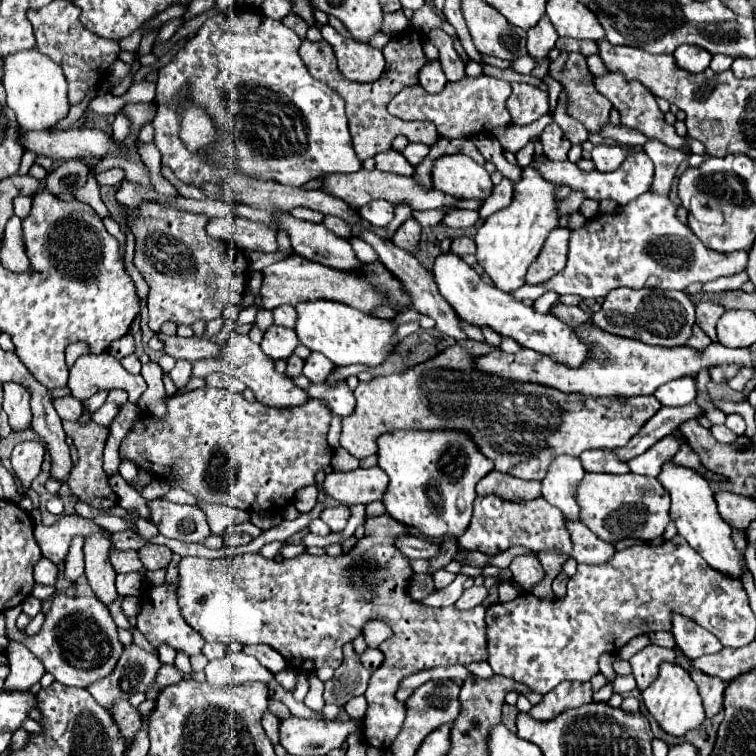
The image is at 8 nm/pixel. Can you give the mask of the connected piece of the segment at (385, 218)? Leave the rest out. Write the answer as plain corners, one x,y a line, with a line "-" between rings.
375,200
375,202
369,202
367,206
361,206
359,214
373,226
387,226
393,220
393,206
391,202

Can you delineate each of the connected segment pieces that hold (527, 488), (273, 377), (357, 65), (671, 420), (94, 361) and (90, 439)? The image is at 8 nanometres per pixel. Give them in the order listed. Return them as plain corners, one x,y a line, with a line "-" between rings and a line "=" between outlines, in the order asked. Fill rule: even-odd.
491,470
487,476
483,476
483,480
479,480
477,494
479,496
495,494
503,500
523,502
523,500
541,498
539,486
541,486
541,482
537,482
537,480
521,480
521,478
515,478
511,474
=
231,332
229,338
219,344
221,346
221,354
217,358
203,358
199,362
193,362
193,376
195,378
205,378
207,374
211,372
217,372
219,368
226,368
226,373
229,376
235,376
239,380
245,382
247,388
253,390
255,398
263,404
269,404
269,406
277,406
277,408
287,408
287,406
301,406
307,402
307,392
301,390
287,374
279,374
275,370
275,362
271,362
271,358
267,358
263,352
261,352
261,346
255,344
247,334
237,334
237,332
=
325,24
321,28
323,40
327,40
337,56
341,74
351,82
377,82
385,70
383,52
371,44
357,42
353,38
341,36
333,26
=
691,402
687,404
687,408
661,408
643,428
639,434
635,434
635,438
631,438
631,442
627,446
621,448
613,448
611,452
617,454
619,460
631,460
635,456
639,456
641,452
649,450
651,444
655,444
657,440
661,440
663,436
667,436
671,430
675,430
683,418
697,418
697,414
701,414
703,410
=
103,352
79,356
69,372
67,386
71,390
71,396
79,400
87,400
99,390
123,388
129,392
129,400
137,402
139,396
145,392
147,382
143,382
141,374
129,374
117,358
=
63,422
63,430
67,436
73,438
73,444
77,446
79,452
79,462
73,466
71,476
67,480
71,492
81,500
87,502
95,508
111,508
117,504
117,494
109,488
107,484
107,474
103,472
103,448
105,448
105,440
109,434
109,428
97,426
95,422
89,424
79,424
79,422

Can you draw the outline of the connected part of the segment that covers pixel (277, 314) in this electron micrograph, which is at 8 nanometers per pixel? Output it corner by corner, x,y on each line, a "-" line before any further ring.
277,306
273,310
273,318
275,318
275,324
293,328
295,326
295,320
297,320
297,312
295,312
293,306

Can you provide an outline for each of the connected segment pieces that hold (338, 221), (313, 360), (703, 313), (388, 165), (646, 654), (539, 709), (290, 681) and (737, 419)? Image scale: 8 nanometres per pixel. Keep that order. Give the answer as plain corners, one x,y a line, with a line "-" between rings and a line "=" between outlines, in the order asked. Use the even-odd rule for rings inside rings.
325,216
325,218
323,218
323,224
325,224
331,232
335,232
337,236
341,236
341,238
351,238
351,228
347,226
347,222
345,222
343,218
=
311,352
311,356
305,360
303,374
305,374
313,384
319,384
319,382
325,382
325,380
327,380
331,368
333,368
333,362
331,362
325,354
=
701,302
695,306
697,310
697,324
711,336
711,340
715,342
717,336
715,336
715,322
721,318
721,314
725,312
719,304
713,304
713,302
=
393,148
383,152
383,154
377,154
375,162
377,162
377,168
383,172
393,172
399,176
411,176
413,174
413,166
405,160
405,156
401,152
397,152
=
645,646
643,650
639,650
631,660
631,670
633,676
637,680
637,688
643,692
647,686
651,686
651,682
657,678
659,674
659,664
663,660
675,660
675,652
671,648
661,648
661,646
=
561,682
551,694
543,696
539,704
535,704
529,714
537,720
551,720
559,712
567,708
577,708
593,700
591,682
=
281,670
279,674
275,674
275,680
277,680
287,692
293,692
295,686
297,686
297,672
293,672
293,670
=
729,414
725,426
727,426
729,430
733,430
735,434
739,434
739,436
745,434
745,420
743,420
739,414

